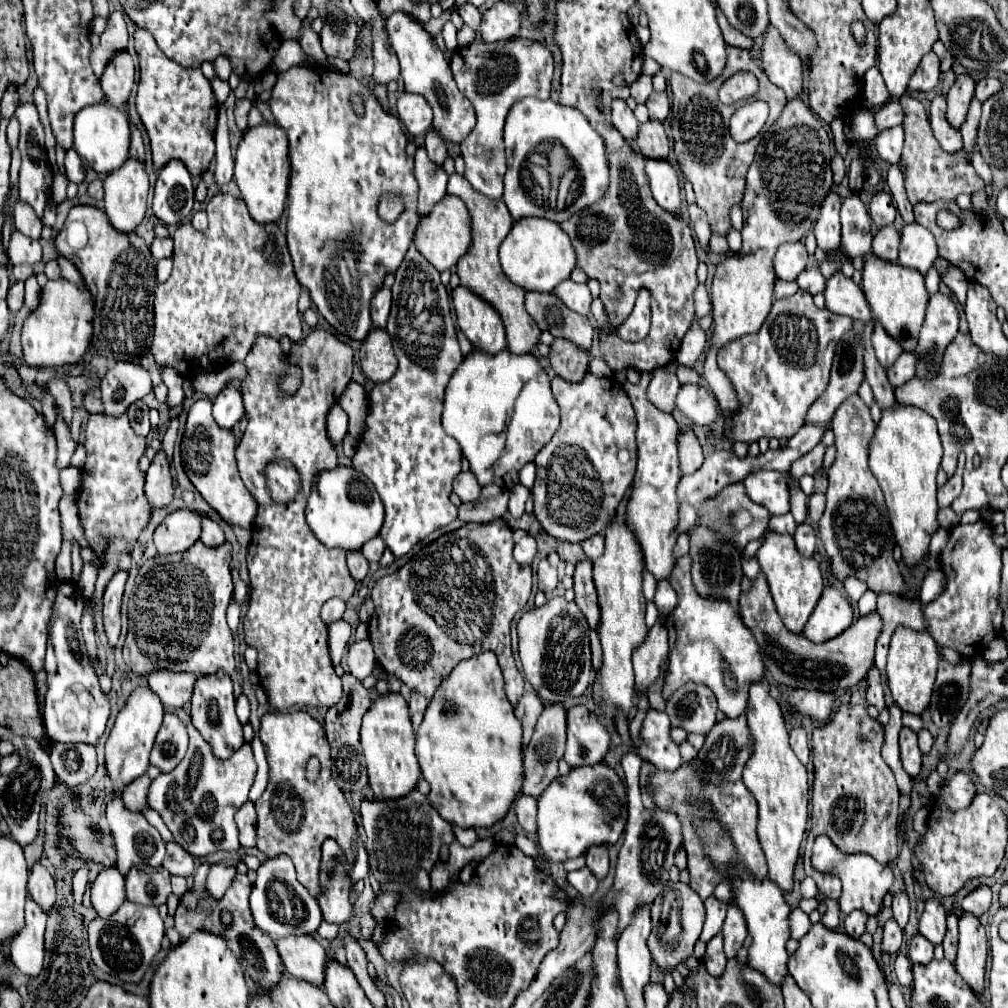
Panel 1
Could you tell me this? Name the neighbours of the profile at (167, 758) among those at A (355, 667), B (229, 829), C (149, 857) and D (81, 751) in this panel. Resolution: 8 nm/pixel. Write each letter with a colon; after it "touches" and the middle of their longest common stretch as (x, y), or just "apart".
A: apart
B: touches (185, 752)
C: apart
D: apart

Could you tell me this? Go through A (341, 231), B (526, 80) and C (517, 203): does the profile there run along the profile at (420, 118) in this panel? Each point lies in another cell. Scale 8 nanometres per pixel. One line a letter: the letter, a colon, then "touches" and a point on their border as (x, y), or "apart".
A: touches (402, 125)
B: apart
C: apart

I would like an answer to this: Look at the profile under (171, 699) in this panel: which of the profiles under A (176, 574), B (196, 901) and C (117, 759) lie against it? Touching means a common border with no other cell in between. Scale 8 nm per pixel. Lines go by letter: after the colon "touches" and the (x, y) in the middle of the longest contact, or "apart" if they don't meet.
A: touches (170, 671)
B: apart
C: touches (158, 697)

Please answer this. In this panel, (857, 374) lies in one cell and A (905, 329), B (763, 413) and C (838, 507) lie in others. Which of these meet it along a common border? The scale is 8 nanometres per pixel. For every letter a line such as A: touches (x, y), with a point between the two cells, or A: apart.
A: apart
B: touches (829, 372)
C: touches (841, 404)

